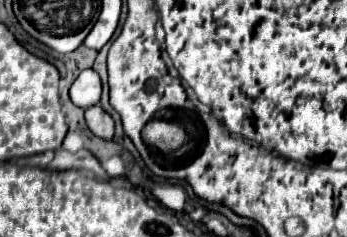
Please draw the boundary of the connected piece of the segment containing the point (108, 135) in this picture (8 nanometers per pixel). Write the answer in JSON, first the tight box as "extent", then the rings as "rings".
{"extent":[85,104,115,140],"rings":[[[95,104],[95,106],[85,110],[85,122],[87,122],[89,130],[95,136],[99,136],[103,140],[111,140],[113,138],[113,128],[115,128],[113,118],[99,104]]]}

